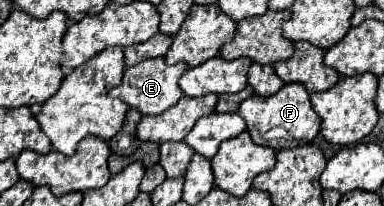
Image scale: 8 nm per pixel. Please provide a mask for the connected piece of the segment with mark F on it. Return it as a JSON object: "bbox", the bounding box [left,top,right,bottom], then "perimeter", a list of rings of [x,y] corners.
{"bbox":[238,83,320,151],"perimeter":[[[288,83],[270,97],[252,95],[242,101],[238,111],[246,121],[246,131],[250,133],[252,141],[262,147],[272,147],[274,151],[306,145],[320,133],[320,117],[314,113],[310,95],[306,89],[302,89],[300,83]]]}

